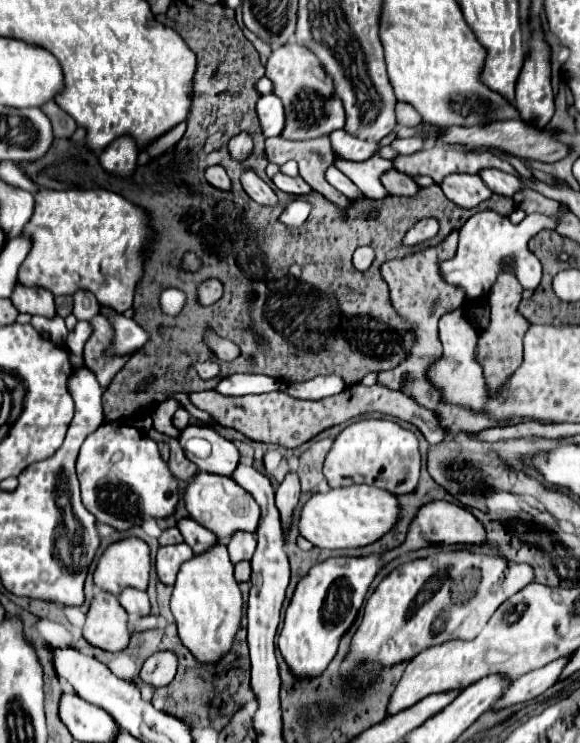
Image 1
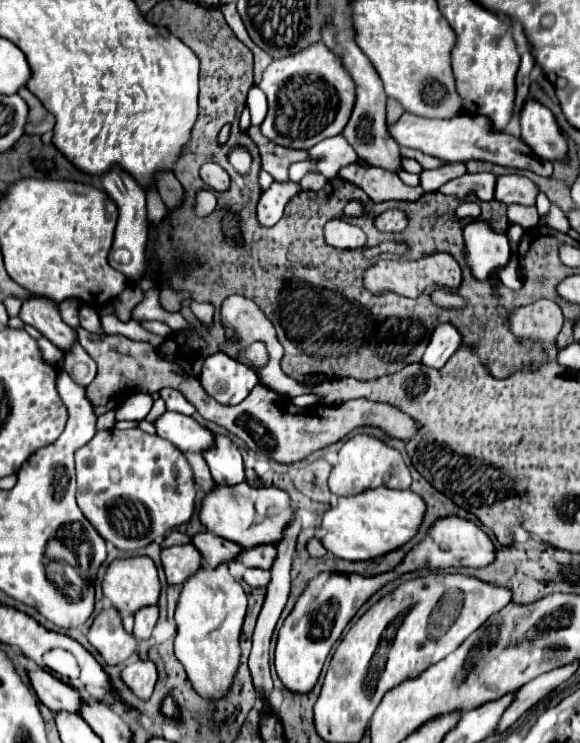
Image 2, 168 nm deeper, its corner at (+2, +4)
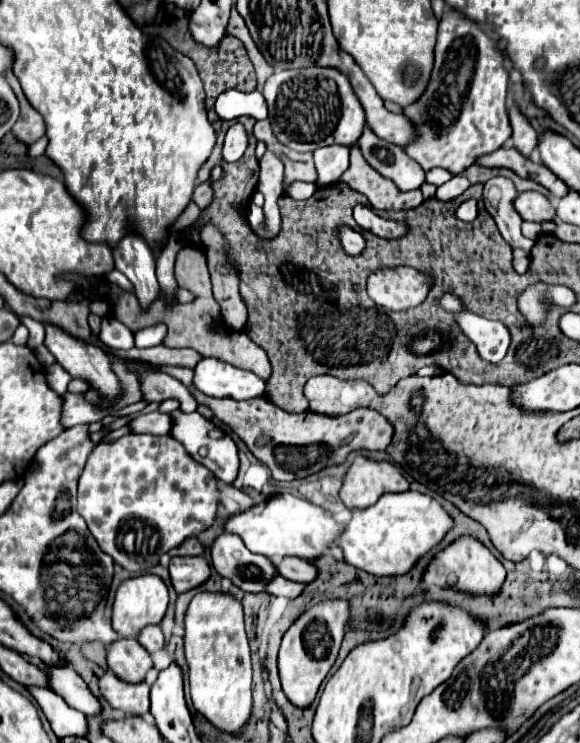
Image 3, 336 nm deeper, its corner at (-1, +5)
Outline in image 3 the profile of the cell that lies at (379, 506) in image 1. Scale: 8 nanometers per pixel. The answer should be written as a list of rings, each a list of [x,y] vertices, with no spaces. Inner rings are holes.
[[[406,490],[382,494],[374,506],[352,510],[352,518],[344,526],[338,546],[344,552],[344,560],[360,570],[376,576],[406,574],[422,554],[442,540],[450,528],[452,518],[432,496]]]

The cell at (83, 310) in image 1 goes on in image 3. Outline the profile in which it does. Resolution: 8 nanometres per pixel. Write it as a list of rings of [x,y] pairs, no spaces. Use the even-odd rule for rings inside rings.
[[[114,316],[102,318],[98,338],[106,346],[112,346],[114,350],[130,350],[134,346],[134,334],[122,322],[118,322]]]

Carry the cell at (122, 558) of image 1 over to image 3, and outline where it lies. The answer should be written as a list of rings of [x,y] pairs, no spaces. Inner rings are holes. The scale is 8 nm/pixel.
[[[142,574],[134,578],[126,578],[120,582],[116,596],[114,596],[114,610],[112,610],[112,628],[122,636],[138,636],[138,632],[148,624],[160,624],[168,606],[168,588],[164,580],[156,574]]]

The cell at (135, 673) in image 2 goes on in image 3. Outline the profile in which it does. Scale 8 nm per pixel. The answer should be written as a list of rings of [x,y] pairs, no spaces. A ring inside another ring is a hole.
[[[106,670],[100,678],[100,692],[112,704],[126,714],[144,714],[150,710],[150,686],[146,682],[124,682]]]

